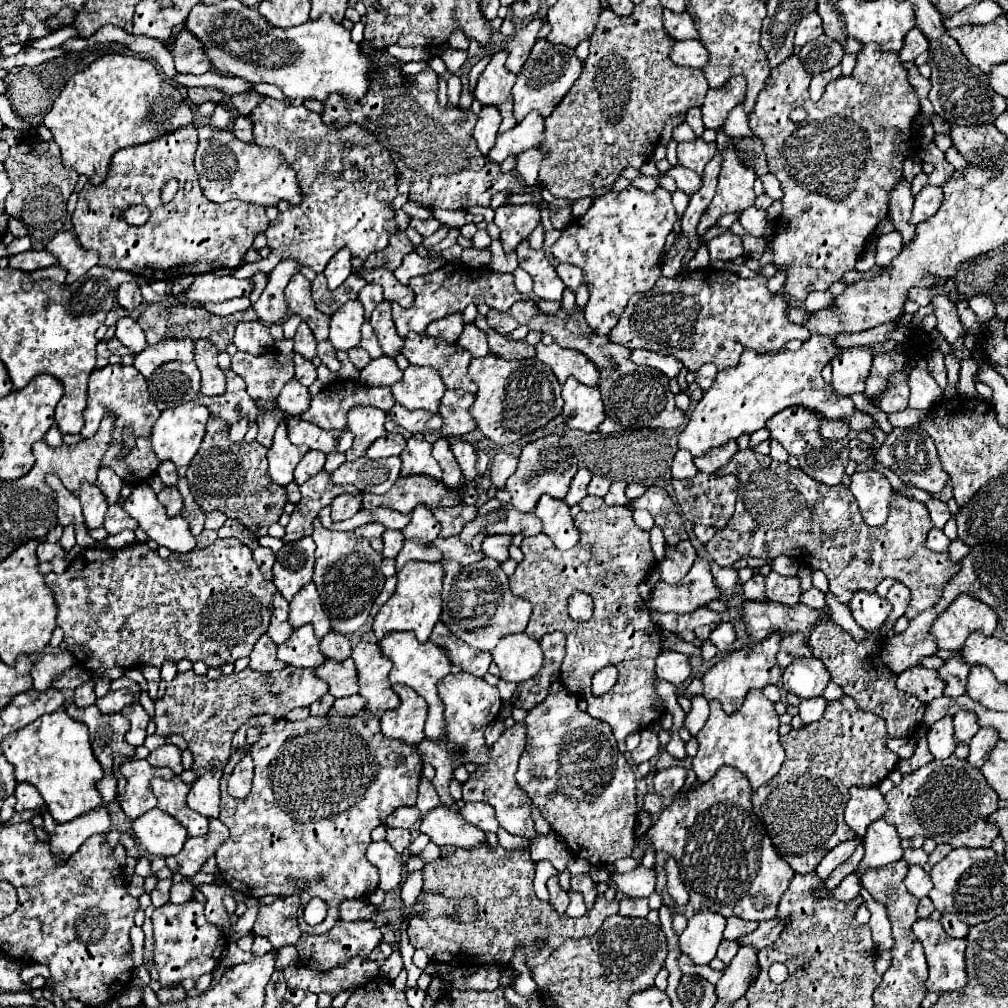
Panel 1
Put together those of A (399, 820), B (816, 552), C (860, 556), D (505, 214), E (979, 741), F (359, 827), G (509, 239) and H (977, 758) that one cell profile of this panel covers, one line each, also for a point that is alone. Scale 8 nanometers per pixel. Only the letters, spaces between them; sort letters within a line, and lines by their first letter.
A
B C
D G
E H
F

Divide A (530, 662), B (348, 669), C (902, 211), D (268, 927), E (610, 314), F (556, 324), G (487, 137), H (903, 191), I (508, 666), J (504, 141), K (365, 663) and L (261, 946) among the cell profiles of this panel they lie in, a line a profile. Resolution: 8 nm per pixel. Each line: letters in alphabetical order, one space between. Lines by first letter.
A I
B
C H
D
E
F
G
J
K
L

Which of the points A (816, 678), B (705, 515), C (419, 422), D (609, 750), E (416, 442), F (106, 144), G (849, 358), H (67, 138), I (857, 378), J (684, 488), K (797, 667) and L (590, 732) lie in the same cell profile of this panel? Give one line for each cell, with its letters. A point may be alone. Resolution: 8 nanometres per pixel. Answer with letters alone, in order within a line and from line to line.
A K
B J
C
D L
E
F H
G I

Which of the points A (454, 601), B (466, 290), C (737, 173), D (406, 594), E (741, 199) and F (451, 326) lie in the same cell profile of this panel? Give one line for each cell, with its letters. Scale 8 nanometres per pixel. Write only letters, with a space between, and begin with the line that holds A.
A
B
C E
D
F

